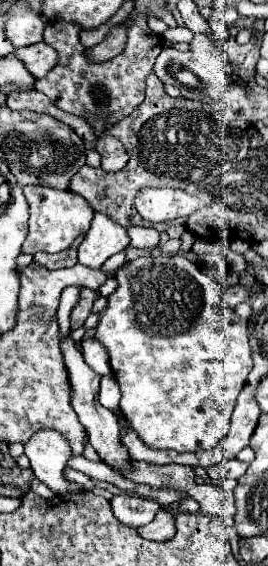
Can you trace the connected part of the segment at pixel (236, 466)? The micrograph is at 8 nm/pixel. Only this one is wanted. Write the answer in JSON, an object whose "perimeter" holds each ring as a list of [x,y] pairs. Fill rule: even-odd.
{"perimeter":[[[237,459],[227,461],[227,477],[229,479],[239,479],[245,473],[245,469],[247,469],[247,465],[241,463],[241,461],[237,461]]]}

